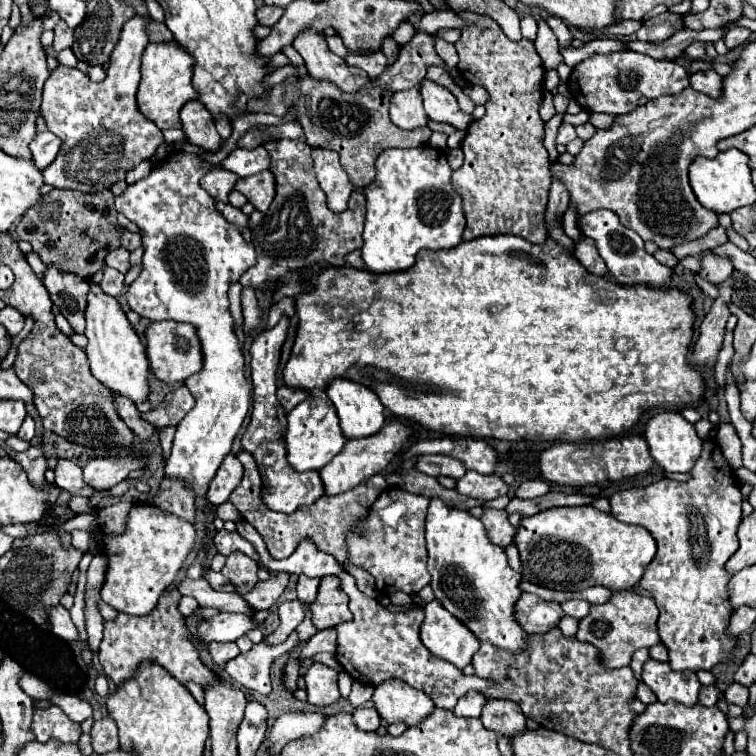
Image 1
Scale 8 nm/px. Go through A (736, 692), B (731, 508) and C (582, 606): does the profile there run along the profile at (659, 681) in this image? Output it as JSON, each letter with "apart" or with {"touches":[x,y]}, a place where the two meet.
{"A":"apart","B":{"touches":[679,670]},"C":"apart"}

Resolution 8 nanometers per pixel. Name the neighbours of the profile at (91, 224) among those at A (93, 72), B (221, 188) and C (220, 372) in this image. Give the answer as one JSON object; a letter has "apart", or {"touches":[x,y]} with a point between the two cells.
{"A":"apart","B":"apart","C":{"touches":[114,205]}}

